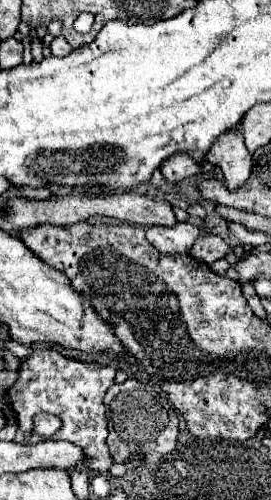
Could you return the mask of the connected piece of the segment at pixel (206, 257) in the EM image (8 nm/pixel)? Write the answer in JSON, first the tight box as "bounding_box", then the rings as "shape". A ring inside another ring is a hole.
{"bounding_box":[190,234,228,264],"shape":[[[210,234],[210,238],[198,240],[198,242],[192,246],[190,254],[192,254],[196,260],[200,260],[200,262],[212,264],[212,262],[216,262],[218,258],[224,258],[224,256],[228,254],[228,244],[226,244],[220,236]]]}

